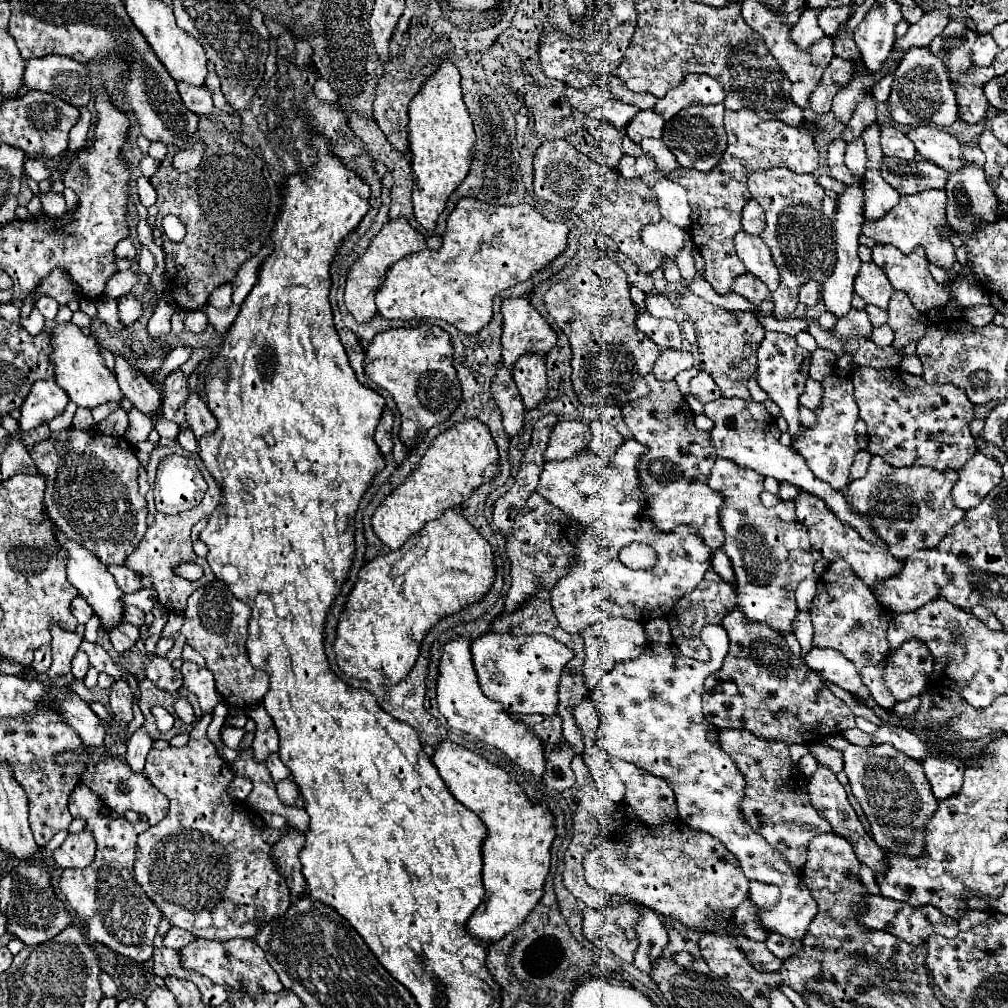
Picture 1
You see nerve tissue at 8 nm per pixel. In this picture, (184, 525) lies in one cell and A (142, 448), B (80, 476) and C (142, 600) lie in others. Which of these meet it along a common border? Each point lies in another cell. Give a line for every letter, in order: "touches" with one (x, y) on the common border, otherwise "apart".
A: touches (149, 458)
B: touches (137, 545)
C: touches (156, 592)

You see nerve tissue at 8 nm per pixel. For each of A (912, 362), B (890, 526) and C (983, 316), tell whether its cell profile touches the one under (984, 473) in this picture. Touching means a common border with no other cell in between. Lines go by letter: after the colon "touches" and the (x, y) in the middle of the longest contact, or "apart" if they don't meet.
A: apart
B: touches (951, 493)
C: apart

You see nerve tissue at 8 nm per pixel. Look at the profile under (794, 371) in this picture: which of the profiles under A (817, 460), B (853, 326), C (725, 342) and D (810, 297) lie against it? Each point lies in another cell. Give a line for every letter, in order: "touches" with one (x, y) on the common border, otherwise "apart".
A: touches (799, 434)
B: apart
C: touches (757, 351)
D: apart

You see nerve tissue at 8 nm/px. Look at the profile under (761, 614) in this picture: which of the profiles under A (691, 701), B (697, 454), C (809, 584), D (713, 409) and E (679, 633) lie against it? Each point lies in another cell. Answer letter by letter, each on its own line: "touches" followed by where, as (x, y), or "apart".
A: apart
B: touches (721, 503)
C: touches (796, 588)
D: touches (741, 466)
E: touches (736, 594)

